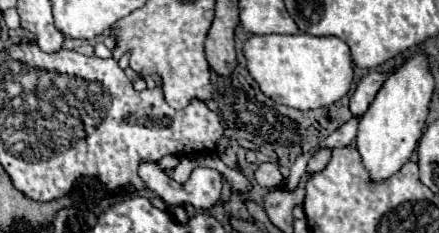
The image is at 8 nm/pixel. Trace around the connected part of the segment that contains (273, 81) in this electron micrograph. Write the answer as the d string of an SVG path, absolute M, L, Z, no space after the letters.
M251 36L243 54L249 74L255 78L263 94L297 110L315 110L339 102L353 84L353 58L349 46L335 36Z

